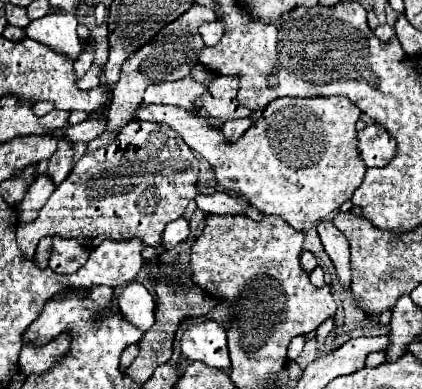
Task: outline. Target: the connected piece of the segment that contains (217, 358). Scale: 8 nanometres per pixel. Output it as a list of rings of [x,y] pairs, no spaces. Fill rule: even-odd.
[[[202,320],[184,334],[182,354],[218,370],[230,368],[226,332],[212,320]]]

